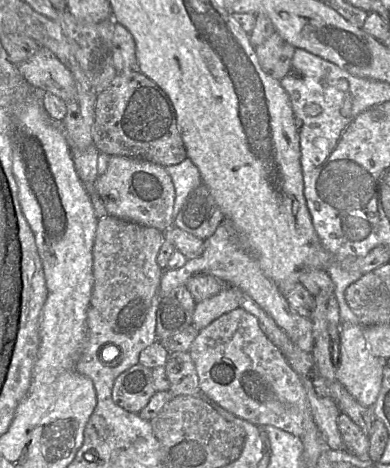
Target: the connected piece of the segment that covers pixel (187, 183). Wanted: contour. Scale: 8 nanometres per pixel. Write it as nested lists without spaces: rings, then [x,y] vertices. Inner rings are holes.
[[[187,157],[176,165],[164,167],[169,174],[175,191],[173,219],[180,211],[188,194],[201,185],[202,179],[196,165]]]

